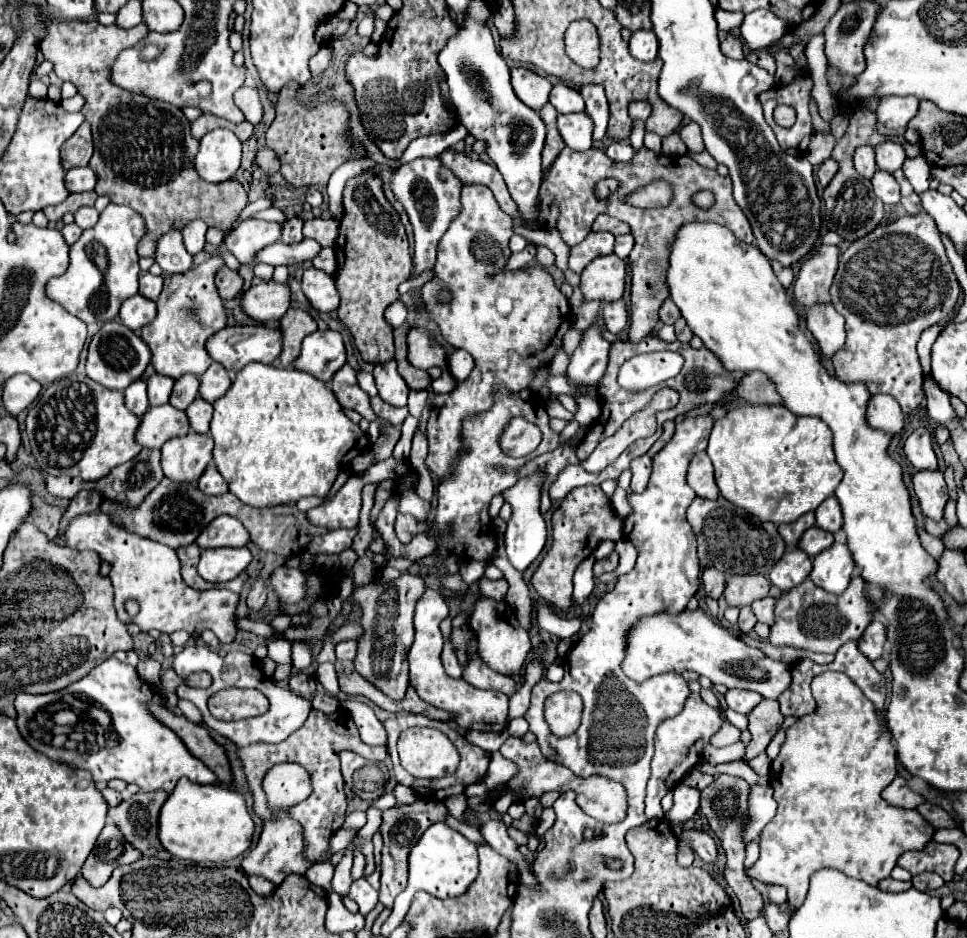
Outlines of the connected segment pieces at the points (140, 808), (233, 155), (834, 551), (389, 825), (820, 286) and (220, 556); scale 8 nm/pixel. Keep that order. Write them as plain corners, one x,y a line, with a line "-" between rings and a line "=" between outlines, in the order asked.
164,790
138,792
108,812
124,838
132,842
132,846
136,846
144,856
156,856
162,860
170,860
170,854
160,846
156,838
156,826
158,812
166,798
168,794
=
218,128
208,132
200,140
198,154
194,158
196,172
206,182
224,182
230,180
240,166
242,146
234,132
=
834,542
832,548
814,556
812,564
814,566
810,572
810,580
816,586
832,594
842,594
848,588
854,570
854,560
846,544
=
416,800
414,804
408,806
396,806
392,810
384,812
384,822
380,826
382,838
384,838
384,848
382,848
382,878
380,878
380,902
384,906
392,906
394,898
406,888
406,878
408,878
408,852
410,848
420,840
424,830
436,822
444,822
444,816
448,814
446,806
442,802
432,802
432,800
=
820,246
820,250
814,256
802,262
798,274
798,292
794,292
800,304
808,308
818,304
832,304
830,286
838,270
838,258
838,246
=
246,546
242,548
208,548
202,550
202,558
198,564
198,574
206,582
230,582
242,570
248,568
252,556

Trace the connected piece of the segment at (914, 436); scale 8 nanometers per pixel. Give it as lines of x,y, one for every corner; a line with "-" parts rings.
926,426
916,428
908,436
908,440
904,444
904,454
916,470
936,468
936,454
932,450
932,434

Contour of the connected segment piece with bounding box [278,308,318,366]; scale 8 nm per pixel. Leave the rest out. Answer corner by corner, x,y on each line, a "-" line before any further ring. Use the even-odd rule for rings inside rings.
288,308
278,326
282,334
282,354
278,356
278,360
282,366
290,366
290,362
300,354
302,340
308,334
314,334
318,330
318,324
306,310

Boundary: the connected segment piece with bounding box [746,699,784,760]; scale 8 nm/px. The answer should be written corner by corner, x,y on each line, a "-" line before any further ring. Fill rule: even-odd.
763,699
758,706
752,709
752,712
754,712
754,718
748,724
748,730
752,734
752,742
746,748
746,760
752,760
760,752
764,752
784,722
784,716
780,712
777,700

